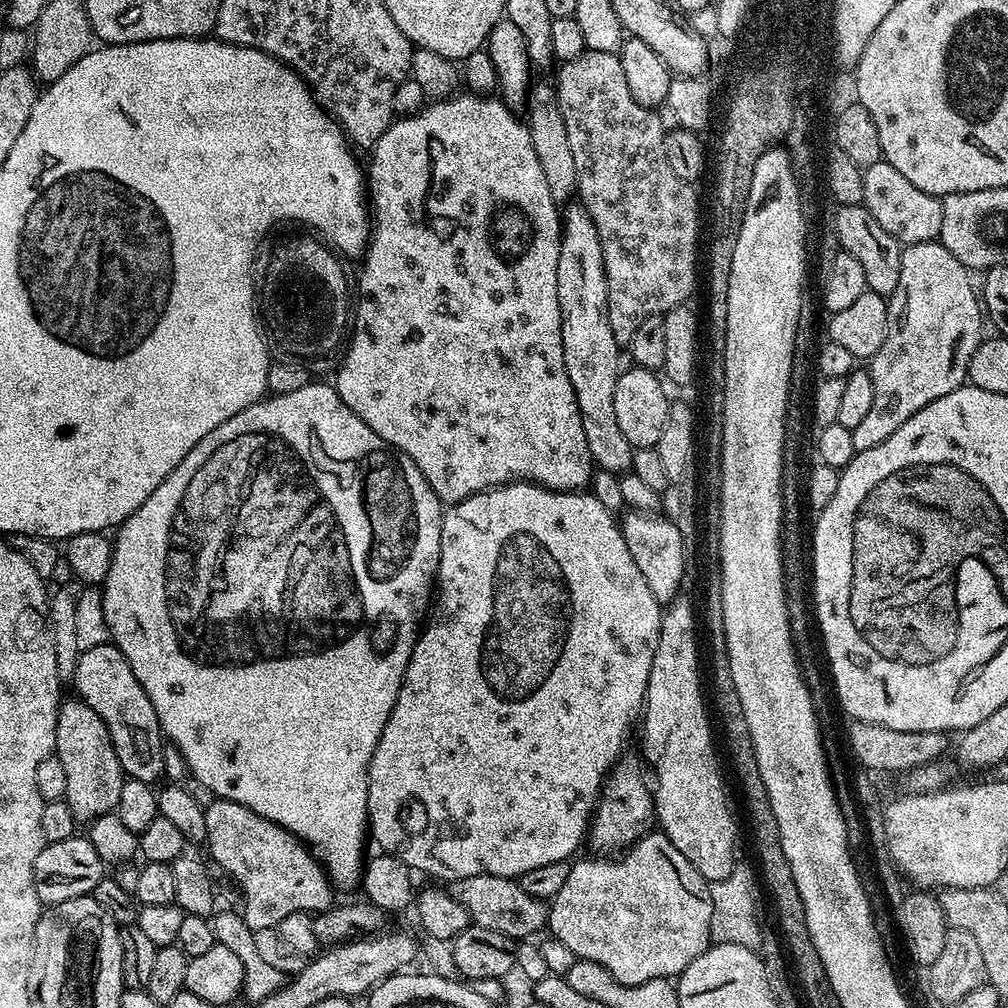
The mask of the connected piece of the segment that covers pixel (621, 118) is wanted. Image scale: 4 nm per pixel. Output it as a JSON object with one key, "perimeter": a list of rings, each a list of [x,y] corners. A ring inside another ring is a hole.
{"perimeter":[[[587,50],[577,60],[566,60],[559,65],[560,73],[554,79],[556,101],[562,110],[562,118],[566,121],[566,138],[570,138],[570,150],[574,153],[574,166],[576,167],[576,190],[579,203],[590,214],[594,226],[598,230],[598,238],[602,242],[602,262],[608,283],[608,317],[610,330],[614,330],[614,338],[621,346],[626,346],[630,338],[634,338],[634,330],[646,322],[646,318],[658,316],[685,303],[688,295],[696,288],[696,239],[701,239],[700,212],[702,213],[702,200],[689,181],[678,178],[674,170],[670,170],[670,162],[666,162],[664,153],[664,138],[666,127],[660,121],[660,112],[651,108],[643,108],[630,94],[630,86],[626,86],[626,74],[622,74],[622,62],[619,55],[611,52],[589,52]]]}

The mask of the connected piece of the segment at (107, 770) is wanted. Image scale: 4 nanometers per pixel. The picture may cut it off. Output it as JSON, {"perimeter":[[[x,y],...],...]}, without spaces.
{"perimeter":[[[79,698],[65,699],[58,710],[56,750],[66,773],[64,799],[77,822],[91,822],[102,814],[115,812],[125,782],[124,767],[112,745],[103,715]]]}

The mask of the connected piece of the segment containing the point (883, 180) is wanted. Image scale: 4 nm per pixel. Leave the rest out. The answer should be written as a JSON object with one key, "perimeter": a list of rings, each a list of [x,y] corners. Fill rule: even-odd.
{"perimeter":[[[884,159],[874,162],[863,169],[862,198],[863,206],[901,246],[930,242],[939,237],[942,230],[942,200],[941,197],[926,194],[926,190],[918,190],[907,178],[894,170]]]}

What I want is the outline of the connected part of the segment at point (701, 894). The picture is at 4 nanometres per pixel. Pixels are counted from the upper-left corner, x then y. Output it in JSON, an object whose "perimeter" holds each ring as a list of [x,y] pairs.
{"perimeter":[[[659,830],[649,832],[647,836],[637,840],[631,848],[615,858],[596,859],[600,860],[577,859],[572,864],[572,869],[569,876],[566,877],[566,883],[562,886],[562,890],[558,890],[558,894],[550,902],[547,931],[552,931],[549,933],[558,942],[564,943],[569,950],[574,950],[577,958],[598,962],[598,966],[606,966],[606,970],[610,970],[610,974],[614,974],[614,978],[618,978],[618,982],[623,984],[641,984],[642,982],[650,982],[654,978],[679,977],[680,973],[686,970],[686,966],[690,966],[690,962],[694,962],[694,958],[698,958],[710,947],[710,941],[712,940],[710,934],[712,889],[709,881],[705,880],[704,875],[689,862],[686,854],[682,854],[682,850],[678,850],[678,846],[674,846],[674,842],[670,842],[670,838],[666,838],[663,832]]]}

